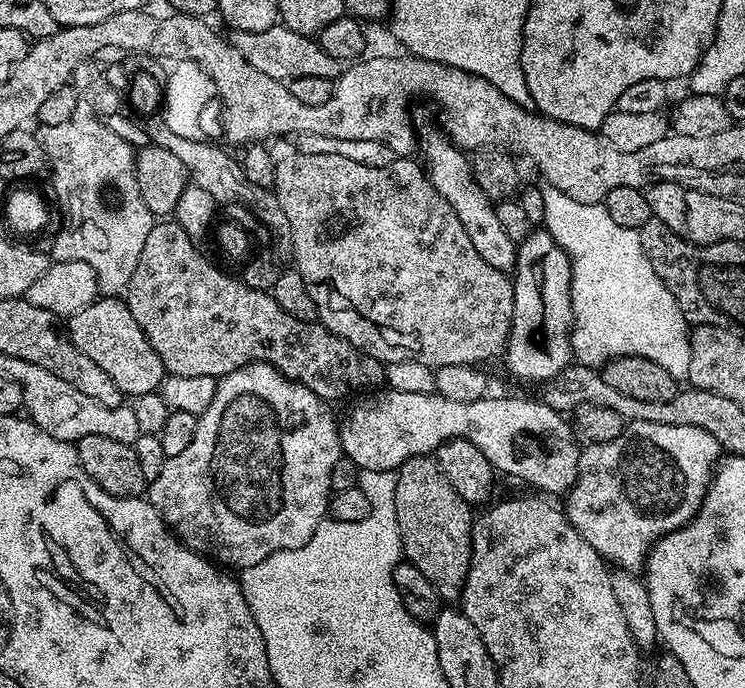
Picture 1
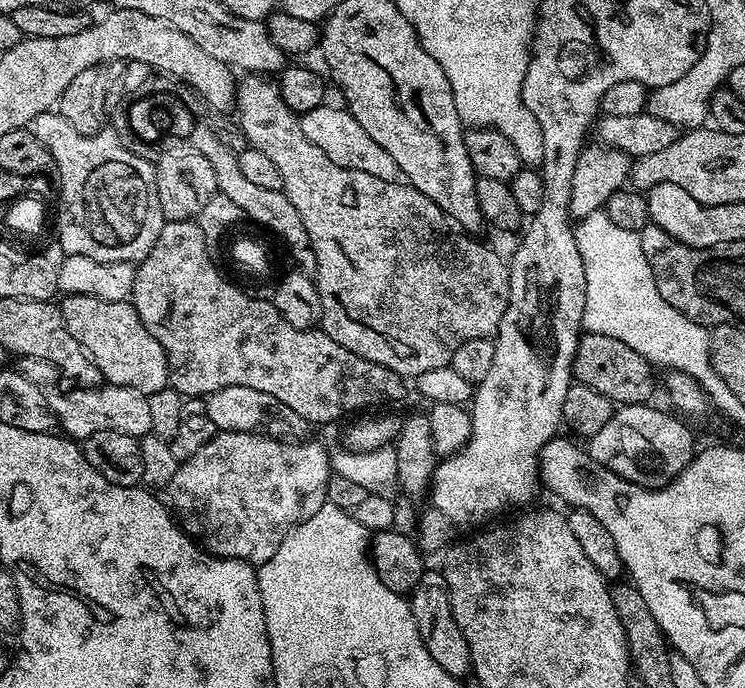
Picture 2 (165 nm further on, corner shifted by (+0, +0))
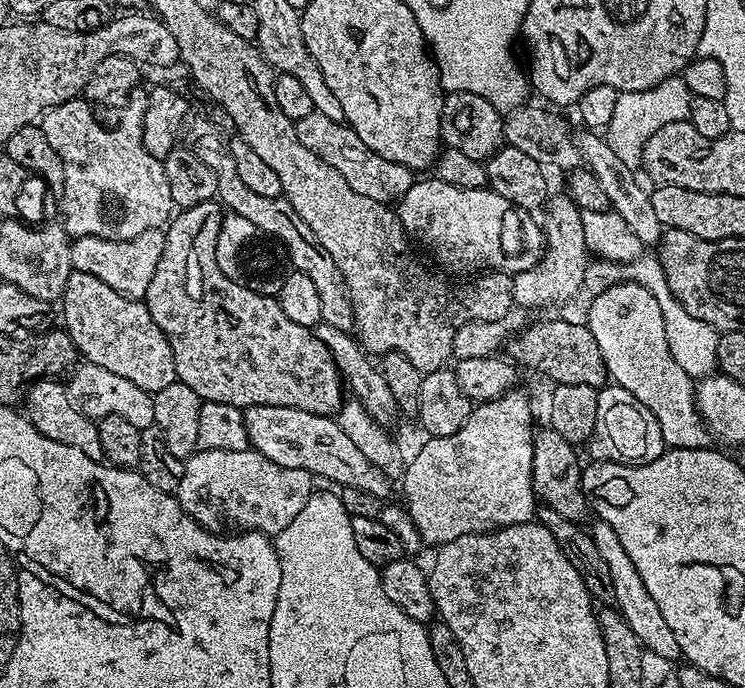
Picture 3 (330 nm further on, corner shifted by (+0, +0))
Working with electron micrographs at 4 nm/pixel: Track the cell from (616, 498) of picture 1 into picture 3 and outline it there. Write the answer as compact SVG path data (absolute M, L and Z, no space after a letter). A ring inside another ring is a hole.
M605 386L599 389L598 410L600 413L598 422L594 422L594 434L586 442L586 449L588 448L589 457L592 460L609 460L615 464L649 464L666 451L662 438L662 426L658 426L658 418L654 418L654 414L650 414L646 406L638 403L634 394L630 394L630 390L615 386Z

